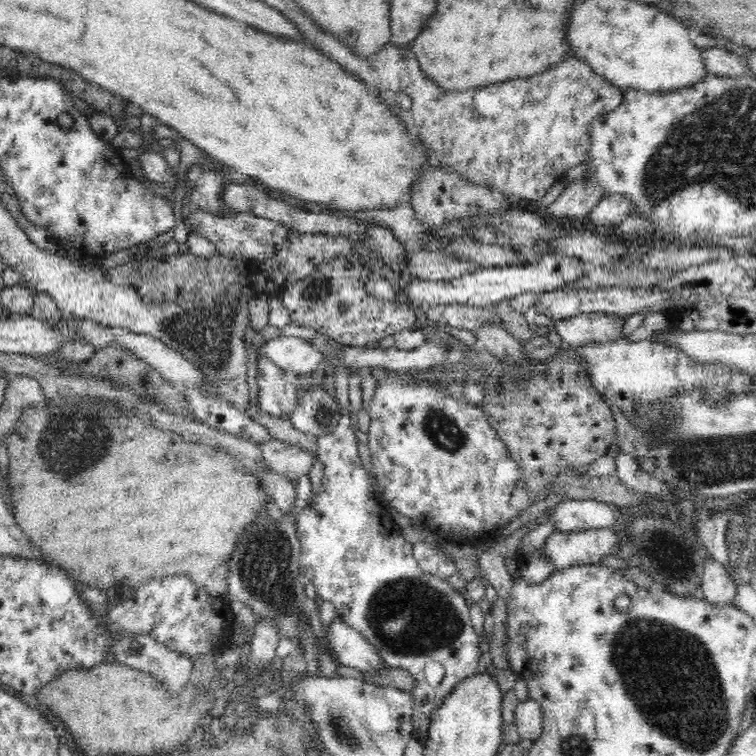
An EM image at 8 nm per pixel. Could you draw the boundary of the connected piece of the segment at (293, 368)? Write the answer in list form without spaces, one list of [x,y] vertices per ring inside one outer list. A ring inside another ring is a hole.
[[[275,337],[259,346],[259,356],[269,360],[291,376],[306,377],[323,360],[321,354],[298,338]]]

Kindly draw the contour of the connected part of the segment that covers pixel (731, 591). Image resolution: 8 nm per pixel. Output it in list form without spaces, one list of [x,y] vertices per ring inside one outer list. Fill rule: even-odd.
[[[708,560],[708,564],[705,565],[700,592],[701,597],[705,598],[710,604],[726,604],[734,607],[738,587],[722,564]]]

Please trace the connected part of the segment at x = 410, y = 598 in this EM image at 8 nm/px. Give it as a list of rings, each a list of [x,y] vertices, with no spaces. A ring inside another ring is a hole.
[[[344,414],[341,421],[338,424],[338,428],[326,436],[320,436],[317,441],[317,458],[322,462],[324,468],[321,470],[321,475],[317,477],[317,485],[315,487],[314,496],[308,502],[298,519],[295,521],[295,532],[298,541],[300,542],[300,572],[303,574],[303,580],[313,582],[315,590],[317,591],[317,596],[326,600],[326,602],[332,602],[334,604],[339,618],[342,622],[350,628],[354,628],[357,632],[360,632],[368,644],[372,645],[374,651],[376,651],[377,657],[381,660],[381,666],[385,668],[402,668],[402,670],[407,670],[408,674],[413,677],[414,682],[410,689],[405,690],[412,697],[412,710],[411,710],[411,721],[412,721],[412,737],[418,742],[424,742],[428,734],[428,728],[431,723],[431,718],[433,712],[441,706],[444,697],[456,686],[456,683],[463,678],[472,676],[478,672],[478,660],[482,656],[483,650],[480,649],[480,636],[476,634],[476,628],[472,625],[470,617],[468,615],[468,600],[463,597],[462,592],[458,592],[450,583],[441,580],[436,577],[433,578],[427,575],[420,568],[418,560],[413,556],[413,543],[406,542],[402,536],[402,527],[393,523],[390,520],[391,517],[382,514],[382,512],[389,512],[387,507],[392,507],[388,501],[385,502],[374,500],[373,495],[378,492],[371,490],[371,480],[369,479],[368,472],[364,469],[362,461],[360,460],[360,452],[358,452],[358,441],[356,435],[354,434],[354,421],[350,416]],[[436,660],[440,662],[444,667],[445,674],[443,679],[436,687],[430,687],[428,681],[426,681],[426,676],[424,676],[424,666],[428,664],[428,661]]]

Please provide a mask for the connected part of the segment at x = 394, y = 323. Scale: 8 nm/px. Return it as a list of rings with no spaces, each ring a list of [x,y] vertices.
[[[357,254],[352,258],[340,258],[330,264],[323,264],[311,275],[290,284],[280,296],[289,312],[289,322],[295,325],[313,328],[324,336],[343,345],[365,346],[372,342],[381,343],[387,335],[395,335],[402,330],[418,325],[416,311],[408,306],[400,306],[397,302],[385,302],[369,296],[361,283],[365,277],[365,270],[358,265]]]

